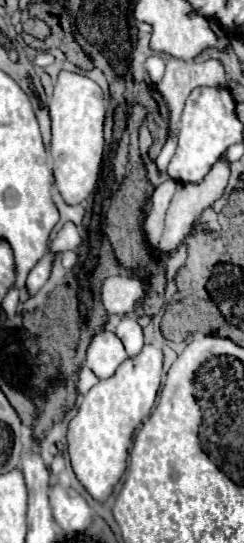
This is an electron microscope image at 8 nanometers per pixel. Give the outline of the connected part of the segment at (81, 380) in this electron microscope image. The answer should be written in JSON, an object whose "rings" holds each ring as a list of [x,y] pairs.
{"rings":[[[82,366],[80,372],[78,372],[78,392],[86,394],[96,382],[98,382],[98,378],[94,376],[94,372],[90,372],[90,368]]]}

